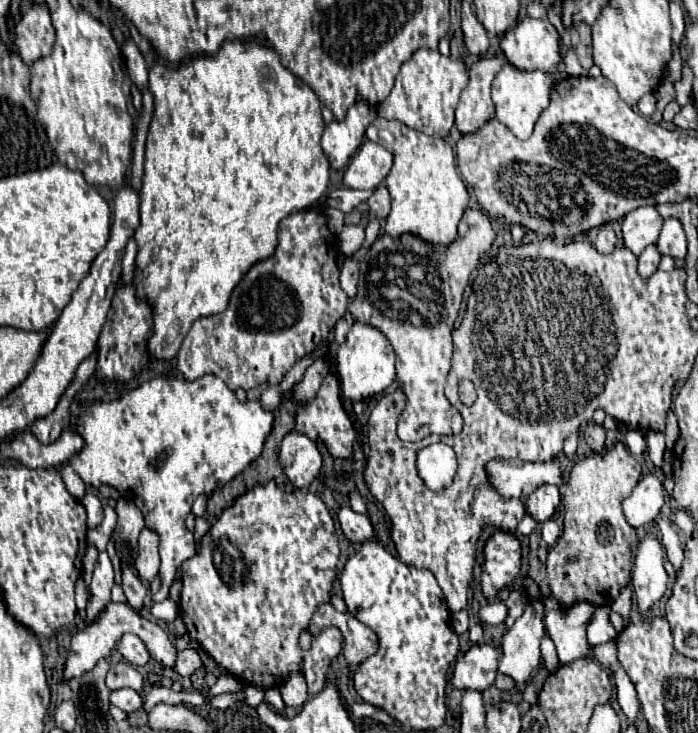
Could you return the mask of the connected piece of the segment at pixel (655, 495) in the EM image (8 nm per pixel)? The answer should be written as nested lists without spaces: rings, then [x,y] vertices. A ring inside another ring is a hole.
[[[655,475],[641,477],[637,487],[633,489],[631,497],[627,497],[623,503],[623,511],[627,515],[627,521],[633,527],[641,527],[645,523],[651,523],[663,507],[663,497],[665,497],[665,491],[663,491],[659,477],[655,477]]]

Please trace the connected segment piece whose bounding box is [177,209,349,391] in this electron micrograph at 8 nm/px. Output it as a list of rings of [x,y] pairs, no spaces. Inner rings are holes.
[[[303,209],[279,223],[279,245],[275,253],[255,263],[247,275],[237,283],[231,293],[229,305],[223,313],[197,319],[189,333],[185,335],[181,349],[177,353],[177,369],[187,381],[195,381],[203,375],[217,375],[223,383],[237,391],[239,387],[249,391],[261,383],[277,387],[285,373],[307,353],[311,353],[323,339],[327,339],[329,329],[343,317],[349,297],[339,285],[339,267],[337,267],[339,245],[337,239],[329,233],[323,211]]]

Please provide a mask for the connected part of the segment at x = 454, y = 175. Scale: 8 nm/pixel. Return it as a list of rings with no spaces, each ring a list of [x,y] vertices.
[[[377,117],[369,127],[367,127],[367,139],[383,145],[387,151],[393,155],[393,167],[385,179],[385,185],[391,195],[391,211],[385,223],[385,233],[391,237],[399,237],[403,233],[415,233],[427,243],[441,243],[441,245],[451,245],[457,237],[457,225],[467,209],[469,193],[465,187],[463,177],[457,171],[455,165],[455,153],[451,145],[445,139],[439,137],[429,137],[425,133],[419,133],[401,121],[389,121],[383,117]]]

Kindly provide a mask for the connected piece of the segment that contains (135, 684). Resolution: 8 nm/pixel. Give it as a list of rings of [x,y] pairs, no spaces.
[[[119,661],[115,663],[109,673],[107,673],[107,689],[115,691],[115,689],[123,689],[123,687],[131,687],[135,691],[143,691],[143,675],[139,673],[137,667],[133,667],[127,661]]]

